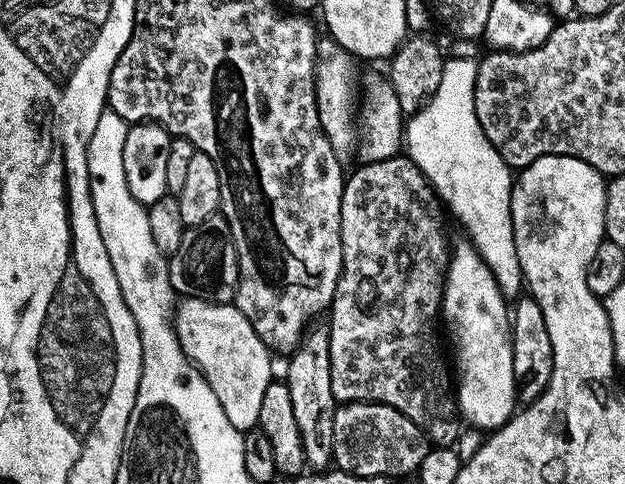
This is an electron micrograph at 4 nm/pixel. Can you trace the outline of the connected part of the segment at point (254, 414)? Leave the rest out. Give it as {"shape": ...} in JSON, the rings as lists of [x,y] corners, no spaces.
{"shape":[[[184,297],[175,308],[174,326],[180,348],[184,350],[188,359],[198,361],[204,379],[210,385],[210,389],[214,389],[214,397],[218,397],[222,409],[226,409],[230,425],[234,425],[234,429],[242,433],[253,430],[260,422],[258,413],[262,409],[262,397],[273,382],[270,375],[272,355],[268,346],[258,337],[258,333],[254,333],[254,325],[250,325],[250,321],[246,321],[246,317],[242,317],[242,313],[232,303],[211,303]]]}

